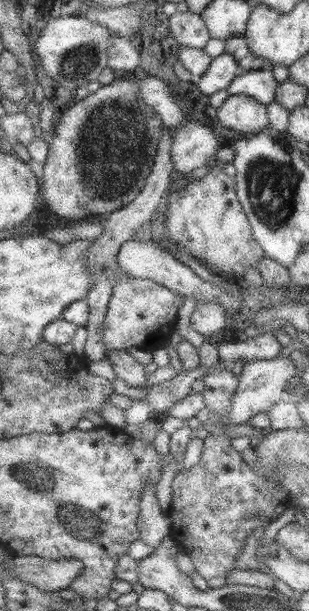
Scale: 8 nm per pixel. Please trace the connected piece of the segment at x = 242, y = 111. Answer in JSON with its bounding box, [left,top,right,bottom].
[217,95,270,135]

